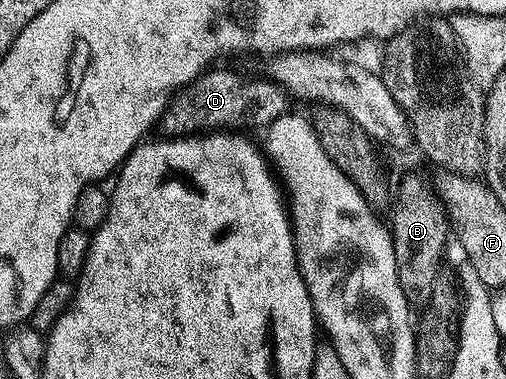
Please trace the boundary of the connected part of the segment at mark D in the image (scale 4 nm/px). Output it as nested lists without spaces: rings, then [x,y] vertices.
[[[221,66],[213,67],[211,70],[204,73],[200,76],[199,79],[195,80],[193,84],[188,85],[183,92],[179,93],[169,103],[167,111],[164,112],[162,117],[162,129],[164,128],[163,135],[168,138],[175,138],[178,136],[195,136],[197,134],[203,134],[205,132],[210,132],[213,130],[226,130],[231,126],[240,126],[236,124],[245,124],[248,128],[260,128],[260,130],[267,129],[268,125],[274,123],[279,116],[285,115],[289,111],[288,100],[290,101],[290,93],[287,89],[283,88],[280,84],[276,83],[275,80],[269,78],[267,75],[264,76],[243,76],[240,72],[231,72],[228,68],[220,68]]]

